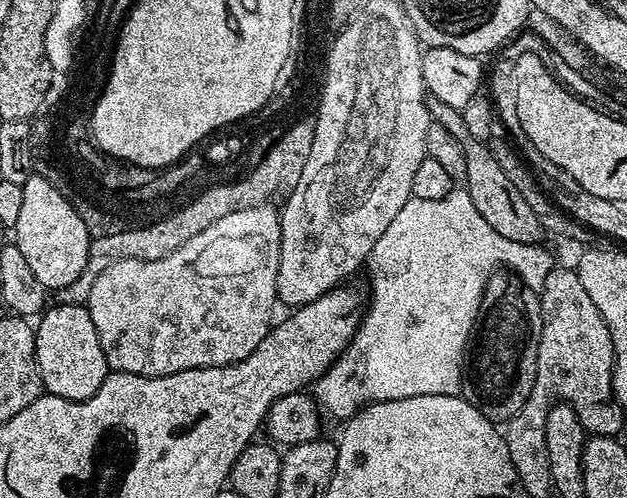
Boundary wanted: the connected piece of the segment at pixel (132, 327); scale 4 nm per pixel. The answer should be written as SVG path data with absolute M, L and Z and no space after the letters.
M273 205L260 207L248 207L239 209L235 213L227 213L227 217L219 217L215 225L207 225L203 233L195 233L191 241L179 245L166 255L160 255L157 259L124 259L115 261L99 277L95 277L95 285L91 285L89 302L87 304L91 313L91 321L95 321L95 333L99 337L99 345L103 345L103 357L107 361L110 372L122 371L123 373L135 373L143 377L167 377L171 373L183 373L183 369L199 369L200 367L222 367L228 363L238 363L251 353L263 337L267 337L269 328L275 322L273 306L278 306L277 278L279 277L279 257L281 256L281 217L278 208Z

